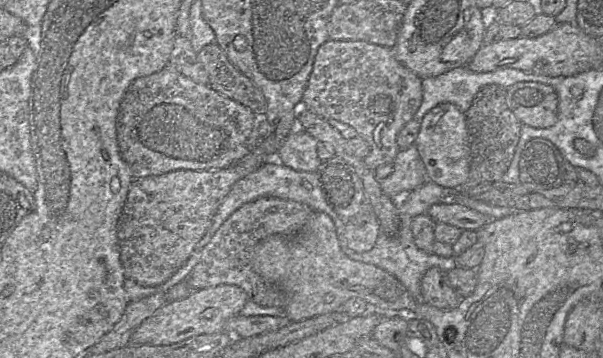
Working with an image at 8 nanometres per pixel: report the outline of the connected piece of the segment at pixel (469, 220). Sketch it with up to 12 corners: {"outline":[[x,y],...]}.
{"outline":[[436,203],[435,223],[477,231],[492,219],[458,203]]}

